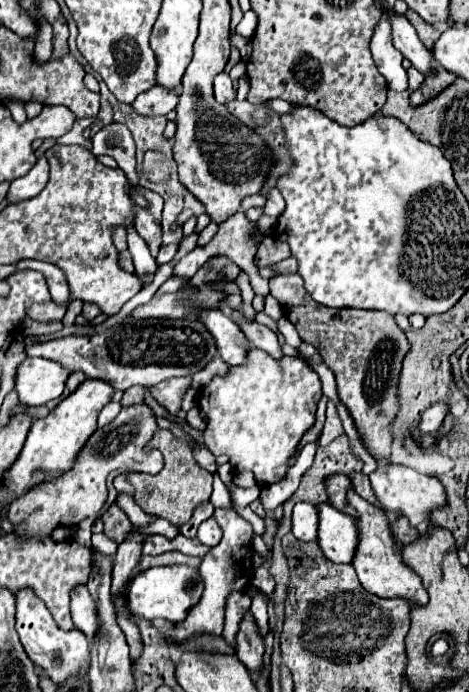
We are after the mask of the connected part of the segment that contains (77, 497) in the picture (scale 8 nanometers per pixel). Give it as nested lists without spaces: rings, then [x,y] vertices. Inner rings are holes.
[[[138,403],[124,407],[110,425],[94,431],[70,471],[66,471],[52,483],[42,483],[30,489],[26,495],[10,503],[8,519],[14,523],[16,533],[50,535],[56,527],[74,527],[82,519],[98,515],[108,499],[108,479],[124,468],[150,475],[160,473],[164,465],[160,451],[144,451],[144,445],[152,439],[156,429],[158,423],[150,405]]]

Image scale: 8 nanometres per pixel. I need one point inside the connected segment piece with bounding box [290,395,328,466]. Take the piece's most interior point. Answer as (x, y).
(311, 435)

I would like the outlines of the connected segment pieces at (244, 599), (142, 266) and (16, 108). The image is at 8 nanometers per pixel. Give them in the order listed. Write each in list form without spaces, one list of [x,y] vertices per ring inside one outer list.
[[[232,593],[226,605],[226,623],[224,623],[224,639],[232,649],[236,649],[236,631],[240,629],[240,619],[250,609],[250,597],[246,593]]]
[[[128,227],[126,231],[128,231],[128,251],[132,253],[136,273],[140,275],[142,283],[150,283],[154,279],[154,273],[156,273],[158,265],[156,265],[154,257],[150,255],[148,245],[144,243],[144,239],[140,239],[140,235],[136,233],[136,229]]]
[[[10,99],[8,103],[8,109],[12,113],[12,117],[18,121],[18,123],[24,123],[26,121],[26,111],[24,111],[24,101],[16,101],[16,99]]]

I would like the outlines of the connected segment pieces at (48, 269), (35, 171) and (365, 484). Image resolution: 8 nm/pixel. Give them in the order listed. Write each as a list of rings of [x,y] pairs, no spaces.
[[[20,261],[14,269],[14,273],[18,271],[40,271],[46,279],[46,285],[50,289],[50,297],[56,301],[56,303],[62,303],[66,301],[68,297],[68,287],[66,287],[66,279],[64,279],[64,273],[58,271],[58,267],[50,265],[50,263],[42,263],[42,261]]]
[[[40,155],[36,165],[24,177],[20,177],[20,179],[10,183],[10,189],[8,189],[8,195],[6,195],[6,203],[14,205],[14,203],[20,203],[20,201],[36,197],[48,183],[48,169],[50,167],[48,167],[46,157]]]
[[[356,473],[354,477],[352,477],[352,483],[354,483],[354,489],[356,489],[356,493],[362,497],[362,499],[366,499],[366,501],[370,501],[370,503],[378,503],[378,499],[376,499],[376,495],[374,495],[374,491],[370,489],[370,479],[366,477],[366,475],[362,475],[362,473]]]

